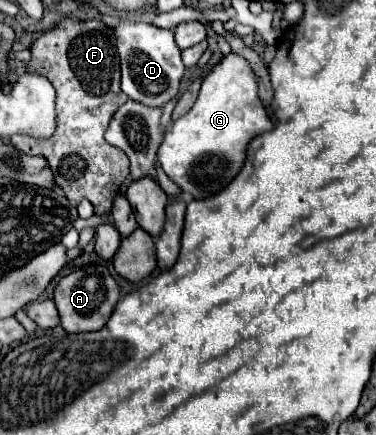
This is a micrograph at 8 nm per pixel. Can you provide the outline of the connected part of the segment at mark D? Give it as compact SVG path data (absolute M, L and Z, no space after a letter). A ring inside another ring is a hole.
M122 20L114 30L122 62L122 84L120 84L122 92L128 98L150 108L162 108L168 100L176 98L186 66L182 64L180 48L174 42L174 32L160 30L146 22L130 22L130 20Z

